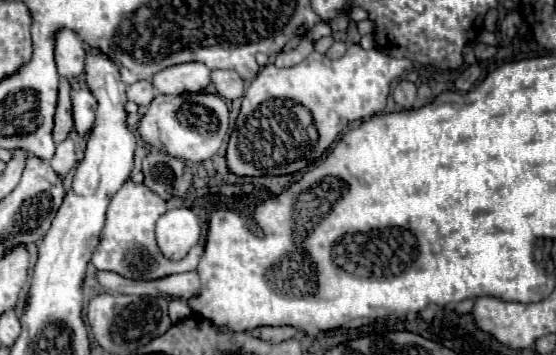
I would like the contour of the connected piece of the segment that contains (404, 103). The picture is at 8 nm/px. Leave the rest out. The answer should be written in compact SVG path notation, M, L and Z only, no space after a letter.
M399 81L397 87L393 89L393 99L399 107L403 109L411 109L415 105L417 99L417 87L411 81Z

